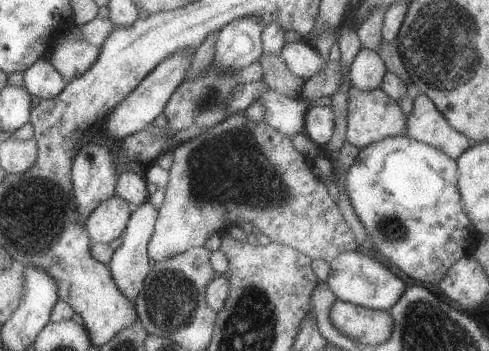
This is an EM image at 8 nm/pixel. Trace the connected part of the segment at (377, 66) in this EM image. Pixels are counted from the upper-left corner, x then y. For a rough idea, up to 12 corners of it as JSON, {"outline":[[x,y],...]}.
{"outline":[[361,48],[349,66],[347,81],[367,92],[380,88],[381,57]]}

